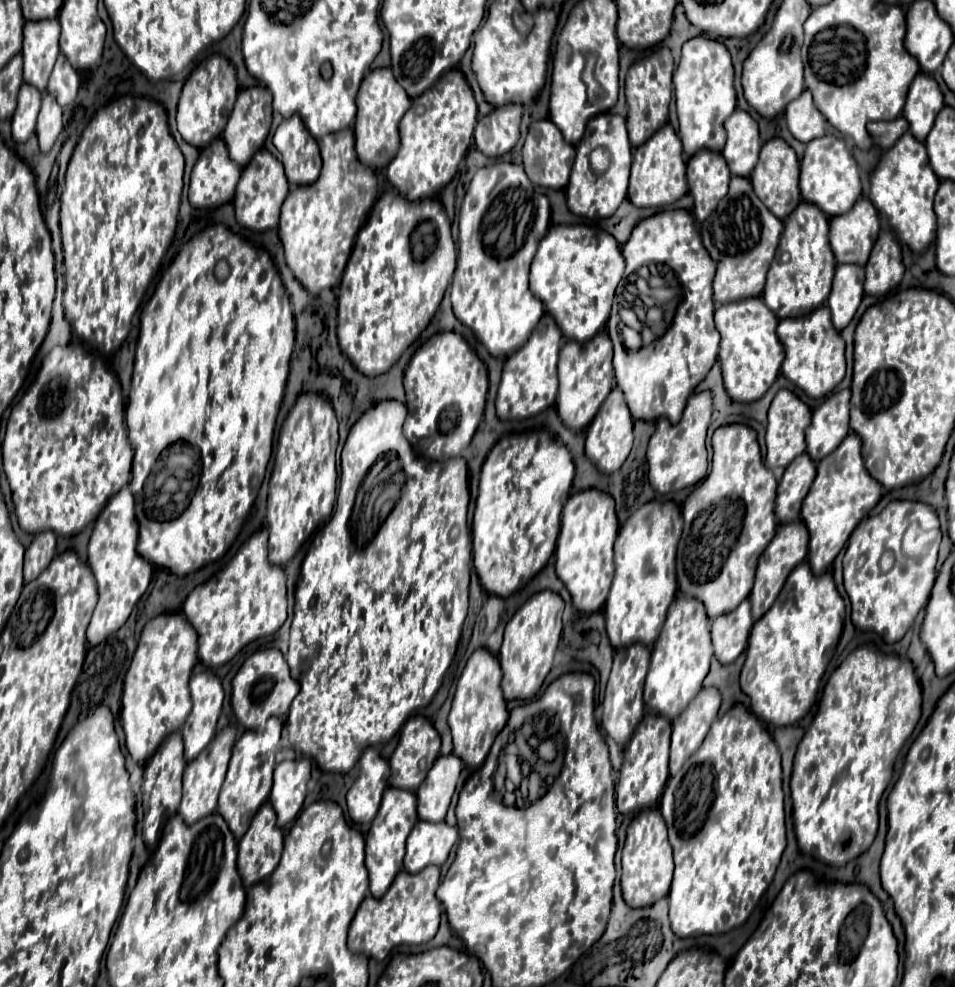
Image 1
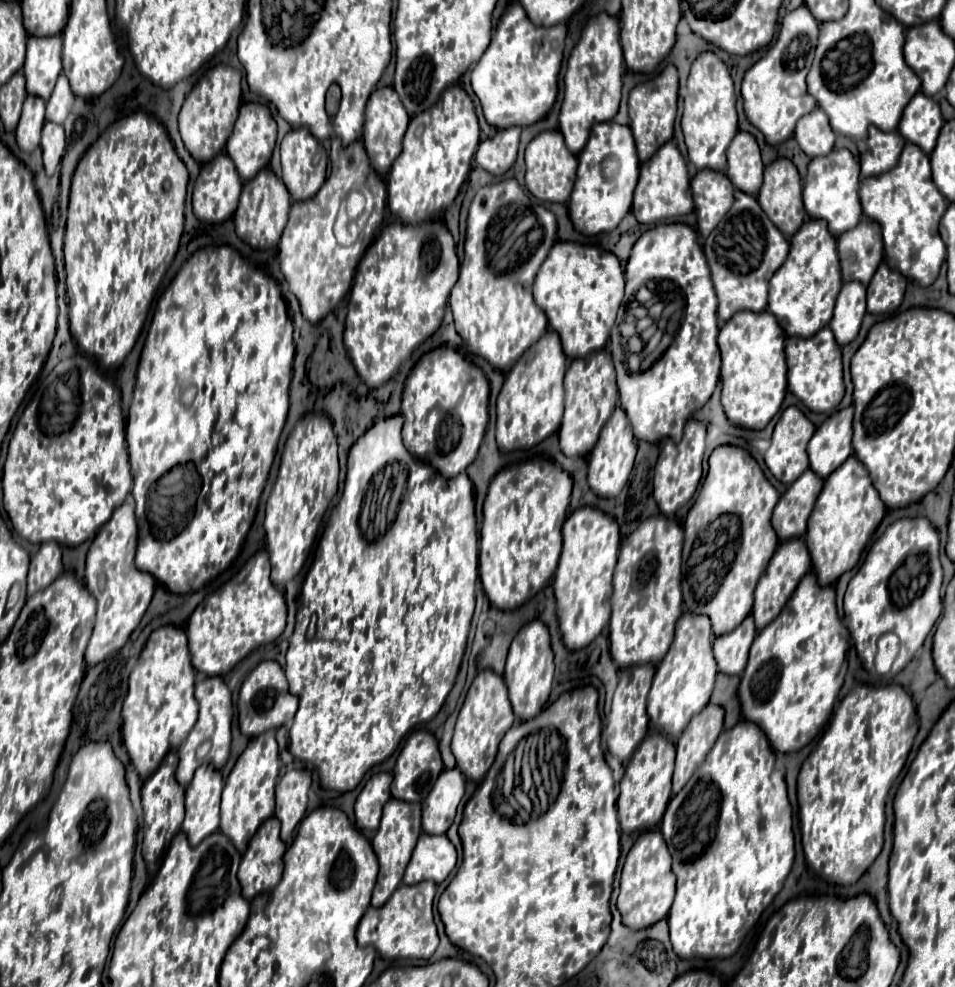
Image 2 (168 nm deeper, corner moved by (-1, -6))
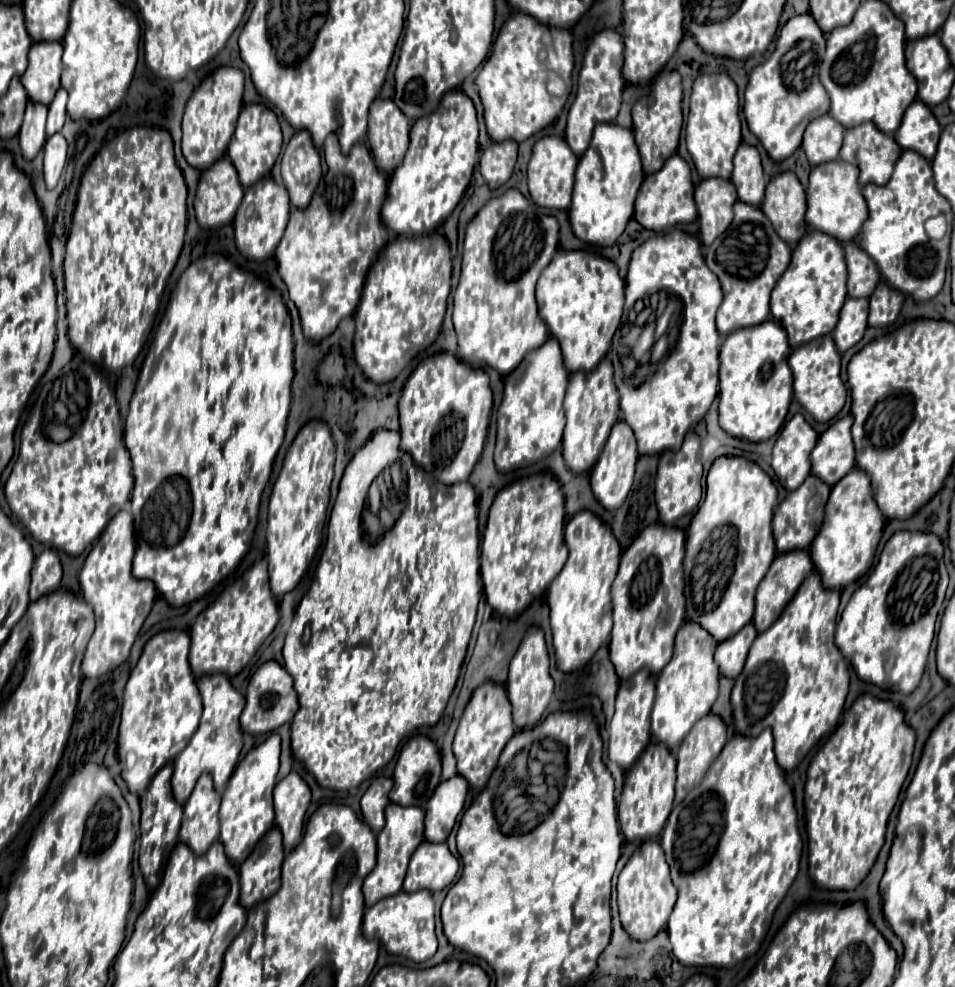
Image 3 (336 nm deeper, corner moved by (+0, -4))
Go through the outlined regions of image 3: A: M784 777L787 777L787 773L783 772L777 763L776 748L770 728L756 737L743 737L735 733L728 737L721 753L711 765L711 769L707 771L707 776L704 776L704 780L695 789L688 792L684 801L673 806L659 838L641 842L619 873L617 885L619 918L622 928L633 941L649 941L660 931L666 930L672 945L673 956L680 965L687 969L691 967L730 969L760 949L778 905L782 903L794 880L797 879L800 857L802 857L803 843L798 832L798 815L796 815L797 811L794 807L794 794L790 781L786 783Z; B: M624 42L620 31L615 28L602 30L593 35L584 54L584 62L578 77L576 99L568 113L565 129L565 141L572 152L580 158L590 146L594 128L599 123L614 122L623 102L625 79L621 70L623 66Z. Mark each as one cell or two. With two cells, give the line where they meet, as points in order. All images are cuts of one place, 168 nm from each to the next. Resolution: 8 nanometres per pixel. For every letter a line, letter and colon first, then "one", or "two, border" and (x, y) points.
A: two, border (658, 839), (669, 867), (671, 883), (676, 889), (676, 900), (665, 929)
B: one

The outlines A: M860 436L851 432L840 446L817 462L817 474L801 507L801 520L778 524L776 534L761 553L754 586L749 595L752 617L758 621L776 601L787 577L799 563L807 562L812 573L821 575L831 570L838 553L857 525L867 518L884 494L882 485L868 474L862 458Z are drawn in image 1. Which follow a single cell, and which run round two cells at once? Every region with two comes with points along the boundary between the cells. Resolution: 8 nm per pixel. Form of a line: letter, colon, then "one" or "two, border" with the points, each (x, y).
A: two, border (802, 519), (808, 533), (807, 559)

